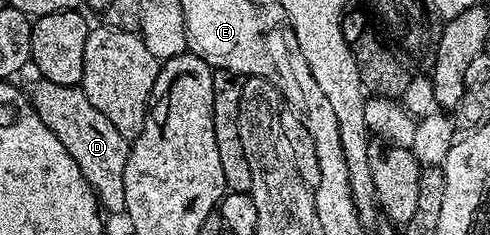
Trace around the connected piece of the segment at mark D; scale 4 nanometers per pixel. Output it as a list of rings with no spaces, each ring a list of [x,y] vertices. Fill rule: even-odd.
[[[38,78],[36,82],[31,90],[31,98],[35,113],[39,113],[43,125],[47,125],[47,129],[51,129],[51,133],[63,141],[63,149],[71,153],[83,177],[87,177],[97,195],[98,204],[106,212],[124,212],[123,173],[127,169],[130,140],[125,139],[123,133],[119,133],[119,129],[115,129],[115,125],[111,125],[111,121],[107,121],[107,117],[103,117],[95,105],[91,105],[91,101],[87,101],[80,86],[55,85],[43,78]]]

